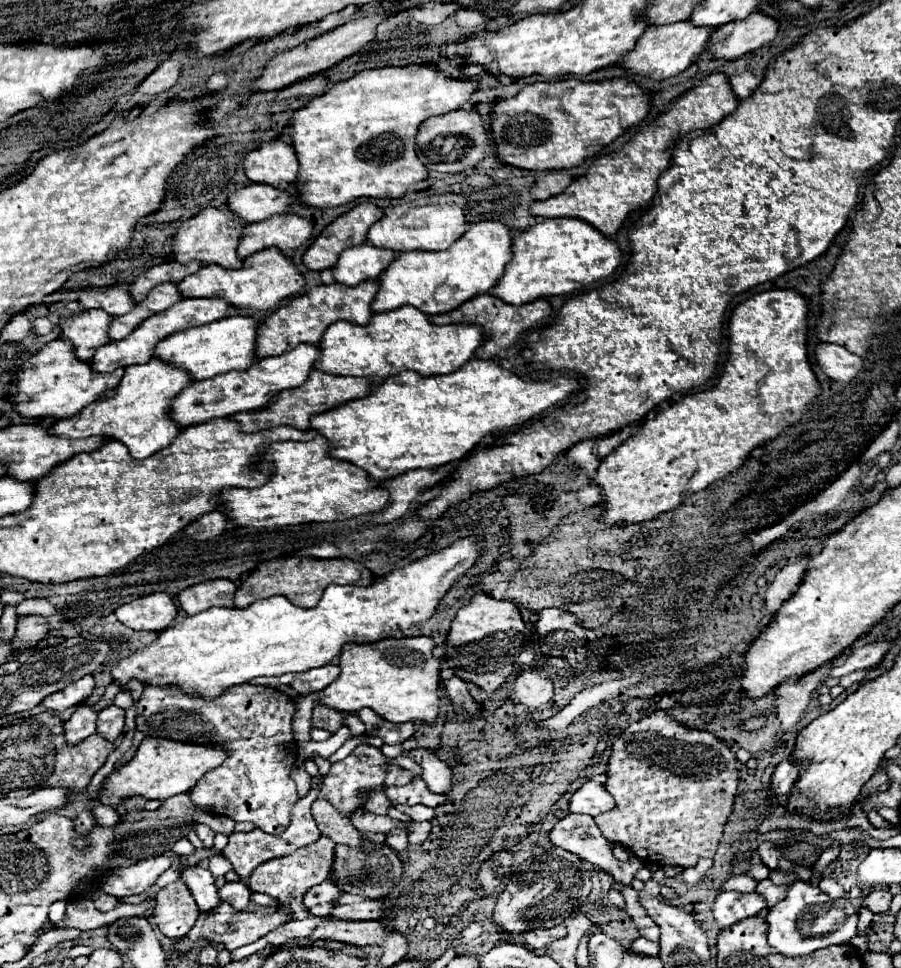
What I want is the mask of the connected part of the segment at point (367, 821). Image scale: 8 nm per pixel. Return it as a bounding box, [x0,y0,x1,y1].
[348,808,406,832]

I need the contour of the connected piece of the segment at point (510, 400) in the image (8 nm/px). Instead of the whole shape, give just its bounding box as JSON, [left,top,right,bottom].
[310,358,576,482]

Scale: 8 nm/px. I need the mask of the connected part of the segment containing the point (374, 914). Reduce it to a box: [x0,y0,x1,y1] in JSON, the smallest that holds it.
[330,894,384,920]

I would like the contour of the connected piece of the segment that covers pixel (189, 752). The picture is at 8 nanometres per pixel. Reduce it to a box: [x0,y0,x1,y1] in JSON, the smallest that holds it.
[100,738,226,810]

